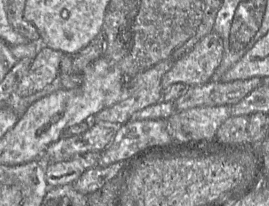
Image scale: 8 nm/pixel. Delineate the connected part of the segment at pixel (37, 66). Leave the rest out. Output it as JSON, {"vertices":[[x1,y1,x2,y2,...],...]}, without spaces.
{"vertices":[[43,47,33,59,28,72,16,88,18,96,34,94,58,78,63,53,49,47]]}

